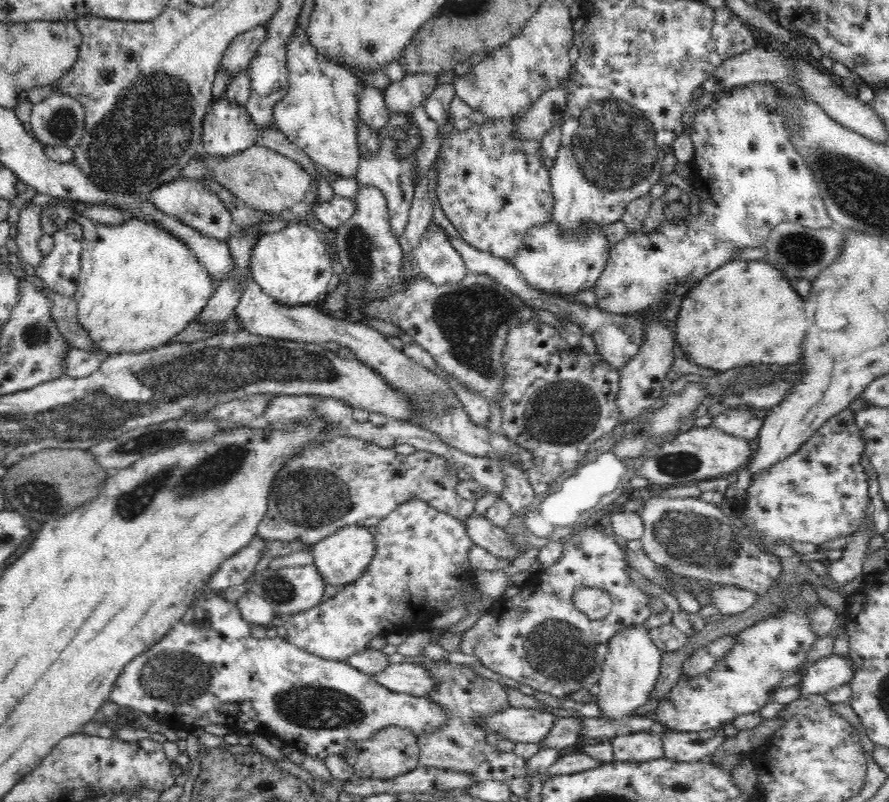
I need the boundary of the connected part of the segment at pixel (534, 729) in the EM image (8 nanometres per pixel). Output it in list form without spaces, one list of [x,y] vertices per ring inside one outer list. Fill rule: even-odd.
[[[508,707],[482,720],[486,734],[500,732],[501,737],[517,742],[540,742],[551,732],[557,719],[553,713],[532,708]]]

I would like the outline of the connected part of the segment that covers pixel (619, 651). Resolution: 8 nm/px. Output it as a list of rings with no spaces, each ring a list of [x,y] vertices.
[[[645,624],[624,628],[609,641],[609,654],[595,686],[598,689],[595,704],[604,718],[620,720],[624,716],[632,717],[634,710],[639,710],[640,706],[650,700],[650,694],[660,676],[663,653],[654,646]]]

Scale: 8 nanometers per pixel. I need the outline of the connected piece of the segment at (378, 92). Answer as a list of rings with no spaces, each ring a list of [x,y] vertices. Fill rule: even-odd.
[[[361,81],[360,96],[358,96],[358,120],[364,121],[372,131],[379,131],[388,122],[390,113],[384,101],[382,89],[378,89]]]

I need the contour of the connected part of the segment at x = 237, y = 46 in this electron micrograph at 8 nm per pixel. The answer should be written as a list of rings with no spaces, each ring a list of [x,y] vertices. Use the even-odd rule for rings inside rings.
[[[267,24],[258,25],[240,34],[231,42],[221,63],[221,70],[228,71],[231,80],[234,80],[240,72],[249,69],[259,47],[267,38],[266,32],[268,32]]]

